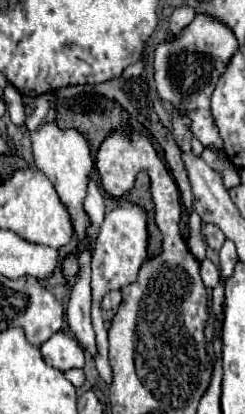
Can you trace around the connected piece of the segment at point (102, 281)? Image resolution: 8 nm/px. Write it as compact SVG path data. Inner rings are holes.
M125 204L125 206L119 206L119 208L105 214L105 222L103 222L101 232L97 236L97 242L95 242L93 264L91 264L91 270L93 270L93 274L91 274L91 288L93 288L91 316L93 316L93 330L95 330L95 336L97 336L95 364L97 364L101 378L107 384L111 382L111 366L107 362L107 330L103 326L99 302L107 292L121 290L123 286L137 280L137 272L139 272L141 264L147 260L147 240L149 240L147 212L137 204Z

